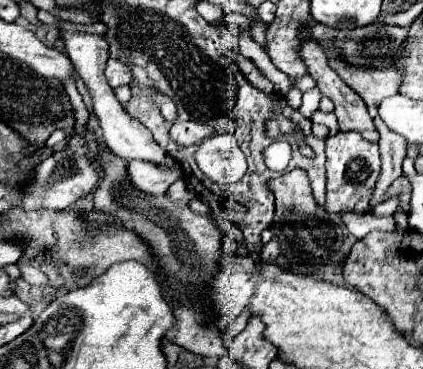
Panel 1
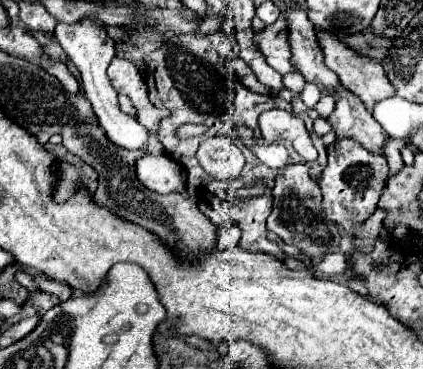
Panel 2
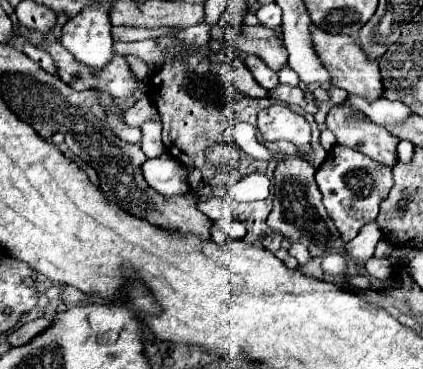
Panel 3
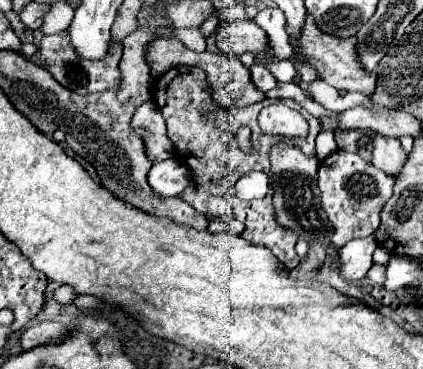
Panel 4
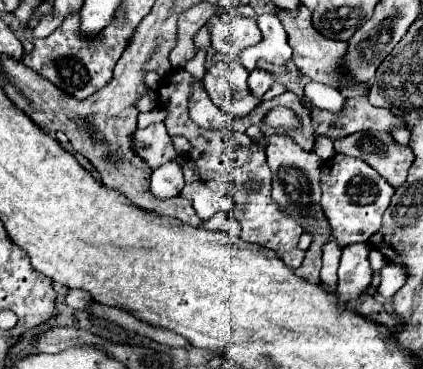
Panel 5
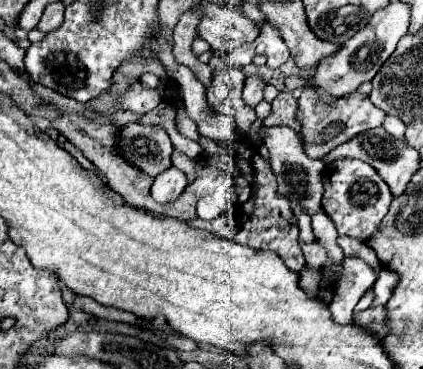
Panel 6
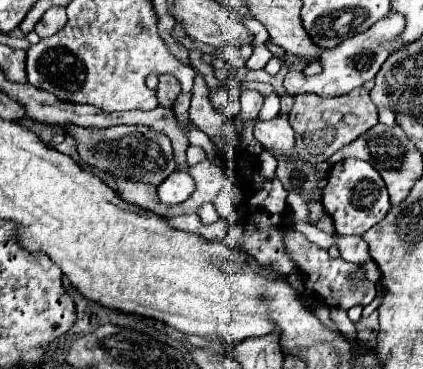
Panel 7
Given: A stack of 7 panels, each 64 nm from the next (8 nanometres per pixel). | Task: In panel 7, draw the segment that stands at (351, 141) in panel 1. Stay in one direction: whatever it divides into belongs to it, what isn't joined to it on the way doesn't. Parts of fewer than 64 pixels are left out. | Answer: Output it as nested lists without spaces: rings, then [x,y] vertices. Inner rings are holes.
[[[348,158],[332,166],[328,174],[328,186],[324,188],[322,204],[332,218],[336,232],[342,236],[362,236],[366,230],[376,226],[390,210],[384,180],[368,162],[356,158]]]

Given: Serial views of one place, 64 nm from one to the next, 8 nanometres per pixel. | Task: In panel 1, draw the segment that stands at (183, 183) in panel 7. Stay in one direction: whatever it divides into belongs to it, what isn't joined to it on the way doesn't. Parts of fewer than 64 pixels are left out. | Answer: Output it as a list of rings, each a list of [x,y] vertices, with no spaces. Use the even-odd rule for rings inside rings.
[[[132,160],[128,164],[128,174],[136,188],[148,194],[166,194],[166,190],[182,178],[180,168],[164,168],[154,162],[144,162],[144,160]]]

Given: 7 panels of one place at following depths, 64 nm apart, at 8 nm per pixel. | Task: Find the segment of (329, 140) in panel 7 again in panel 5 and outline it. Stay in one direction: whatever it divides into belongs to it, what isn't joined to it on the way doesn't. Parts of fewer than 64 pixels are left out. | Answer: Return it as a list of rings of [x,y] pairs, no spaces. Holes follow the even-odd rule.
[[[306,96],[302,98],[302,106],[310,112],[316,138],[328,136],[330,140],[338,140],[354,132],[364,130],[388,132],[392,126],[406,126],[398,116],[392,116],[392,112],[388,112],[386,108],[372,106],[366,96],[348,98],[340,112],[320,110]]]

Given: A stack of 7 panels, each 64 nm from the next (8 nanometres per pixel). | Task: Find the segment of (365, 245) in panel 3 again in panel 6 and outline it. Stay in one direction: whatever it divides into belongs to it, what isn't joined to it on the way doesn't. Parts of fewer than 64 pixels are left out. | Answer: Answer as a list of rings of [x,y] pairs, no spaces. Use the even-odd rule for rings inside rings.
[[[344,258],[344,270],[338,286],[334,288],[334,300],[330,302],[332,320],[338,324],[352,322],[352,310],[376,280],[374,270],[360,258]]]

